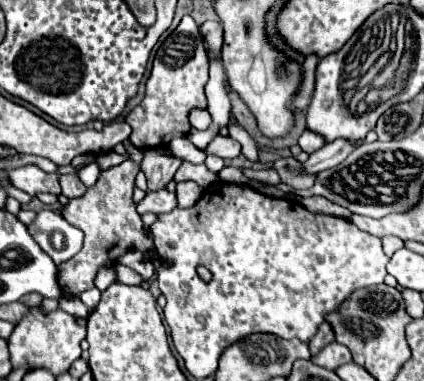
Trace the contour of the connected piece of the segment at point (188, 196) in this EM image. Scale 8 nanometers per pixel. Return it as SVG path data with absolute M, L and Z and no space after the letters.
M191 180L179 182L179 184L177 184L179 208L191 208L191 206L195 206L195 202L203 196L203 192L205 192L205 190Z

